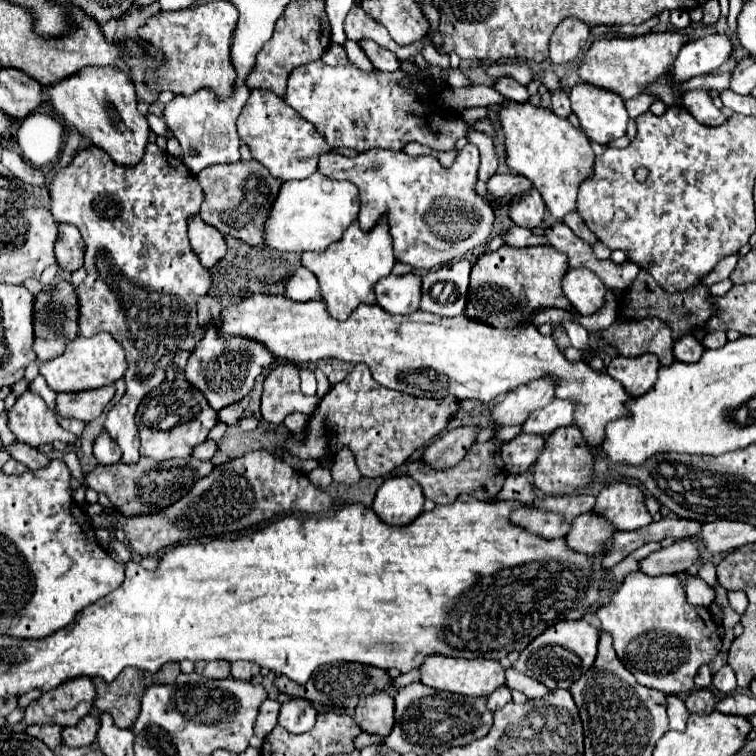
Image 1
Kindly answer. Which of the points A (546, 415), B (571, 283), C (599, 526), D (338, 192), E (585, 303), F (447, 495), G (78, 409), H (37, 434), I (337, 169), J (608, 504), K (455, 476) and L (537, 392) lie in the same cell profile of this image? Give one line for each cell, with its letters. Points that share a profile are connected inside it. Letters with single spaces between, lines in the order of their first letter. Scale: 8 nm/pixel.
A
B E
C
D
F K
G
H
I
J
L

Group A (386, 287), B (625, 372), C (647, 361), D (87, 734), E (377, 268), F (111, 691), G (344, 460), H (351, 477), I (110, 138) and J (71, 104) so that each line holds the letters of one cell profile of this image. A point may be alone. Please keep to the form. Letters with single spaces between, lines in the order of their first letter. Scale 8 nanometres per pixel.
A
B C
D
E
F
G H
I J

